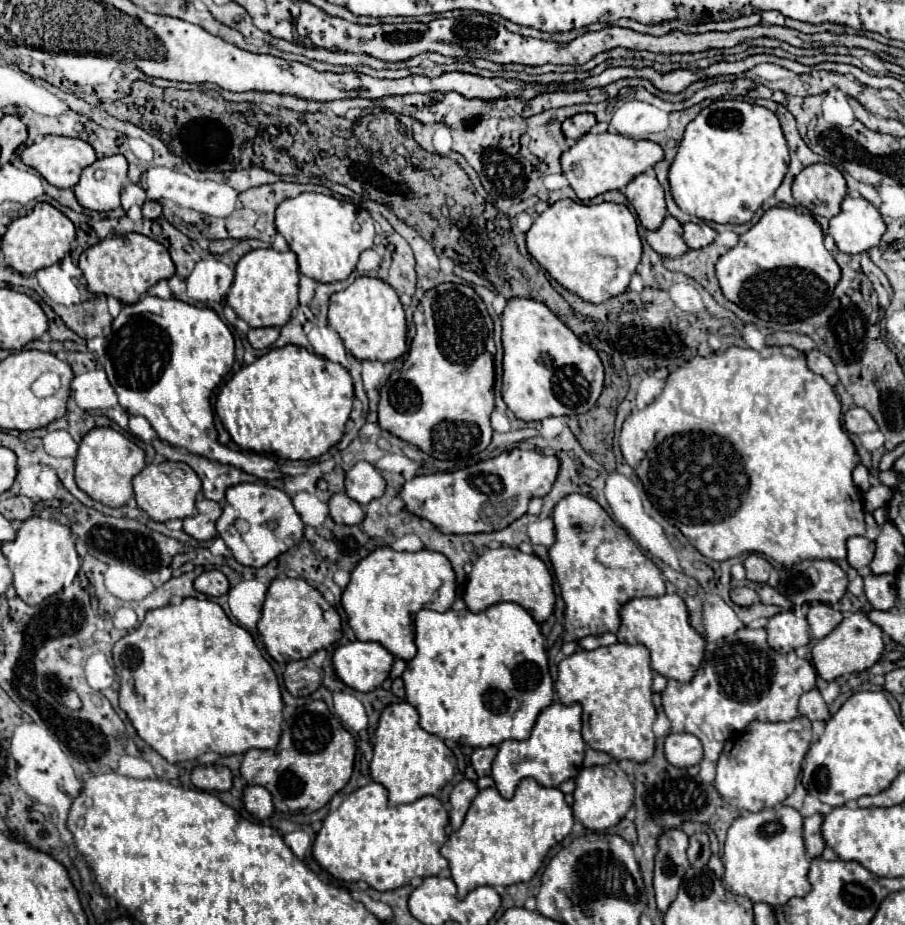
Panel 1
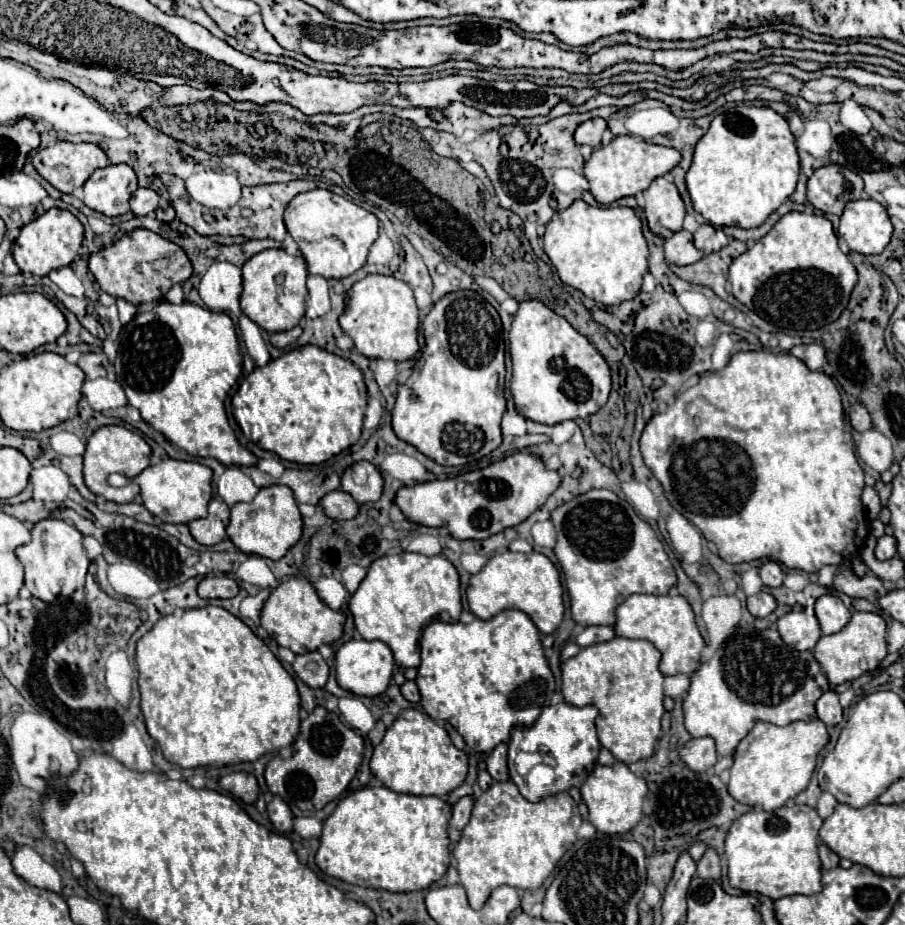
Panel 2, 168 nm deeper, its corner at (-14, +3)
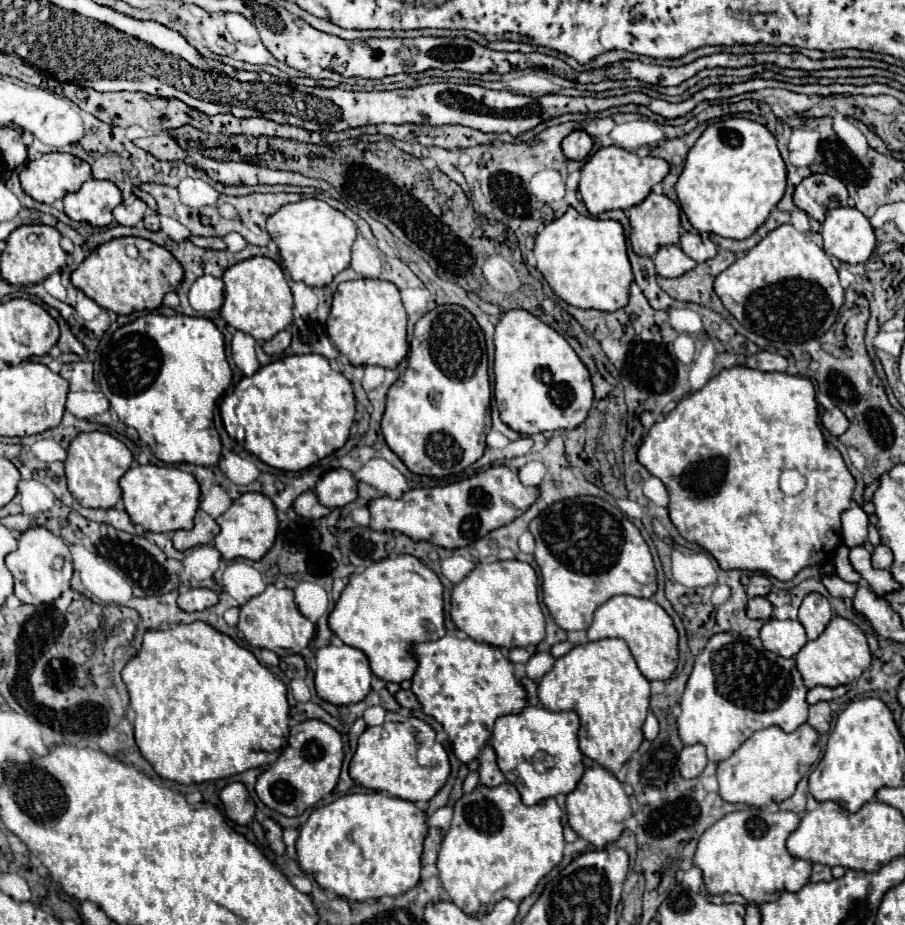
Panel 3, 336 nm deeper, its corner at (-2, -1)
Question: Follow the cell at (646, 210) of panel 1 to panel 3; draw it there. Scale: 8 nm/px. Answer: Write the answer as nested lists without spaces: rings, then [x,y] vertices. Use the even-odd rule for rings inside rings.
[[[650,192],[646,196],[646,200],[642,200],[640,204],[636,204],[636,206],[632,206],[628,210],[628,218],[630,218],[630,226],[632,226],[630,244],[632,244],[636,254],[640,254],[640,256],[654,256],[660,246],[678,244],[678,238],[680,238],[680,210],[664,194]]]

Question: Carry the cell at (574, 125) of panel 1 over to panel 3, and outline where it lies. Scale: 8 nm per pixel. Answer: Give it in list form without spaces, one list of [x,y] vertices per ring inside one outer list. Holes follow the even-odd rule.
[[[576,130],[562,140],[562,150],[564,150],[566,158],[570,158],[570,160],[584,160],[590,154],[592,144],[594,144],[594,140],[590,138],[588,132]]]

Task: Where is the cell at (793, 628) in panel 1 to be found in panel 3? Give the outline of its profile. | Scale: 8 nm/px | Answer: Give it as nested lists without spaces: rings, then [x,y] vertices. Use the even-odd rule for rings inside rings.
[[[768,620],[760,630],[760,640],[764,648],[776,652],[778,656],[792,658],[808,642],[806,630],[798,620]]]

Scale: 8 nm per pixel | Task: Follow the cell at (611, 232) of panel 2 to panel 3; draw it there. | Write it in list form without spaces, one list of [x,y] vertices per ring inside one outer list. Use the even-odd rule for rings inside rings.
[[[572,206],[564,216],[548,222],[536,236],[536,268],[542,272],[552,292],[576,308],[614,312],[628,304],[628,288],[634,280],[626,254],[626,236],[618,220],[598,220],[580,216]]]

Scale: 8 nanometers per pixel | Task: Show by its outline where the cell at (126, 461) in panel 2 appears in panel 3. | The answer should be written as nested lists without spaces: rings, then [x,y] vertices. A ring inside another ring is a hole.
[[[108,432],[78,434],[70,442],[68,456],[64,460],[68,490],[86,508],[114,508],[122,498],[118,482],[130,470],[132,460],[132,452],[126,448],[126,444]]]

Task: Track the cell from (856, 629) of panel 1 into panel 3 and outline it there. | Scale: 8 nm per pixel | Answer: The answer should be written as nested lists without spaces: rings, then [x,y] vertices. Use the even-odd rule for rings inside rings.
[[[834,616],[826,630],[816,640],[806,642],[806,646],[796,654],[796,668],[800,670],[804,684],[808,688],[814,686],[836,688],[840,684],[852,684],[856,678],[860,678],[860,674],[870,666],[870,660],[872,660],[870,646],[860,626],[842,616]]]

